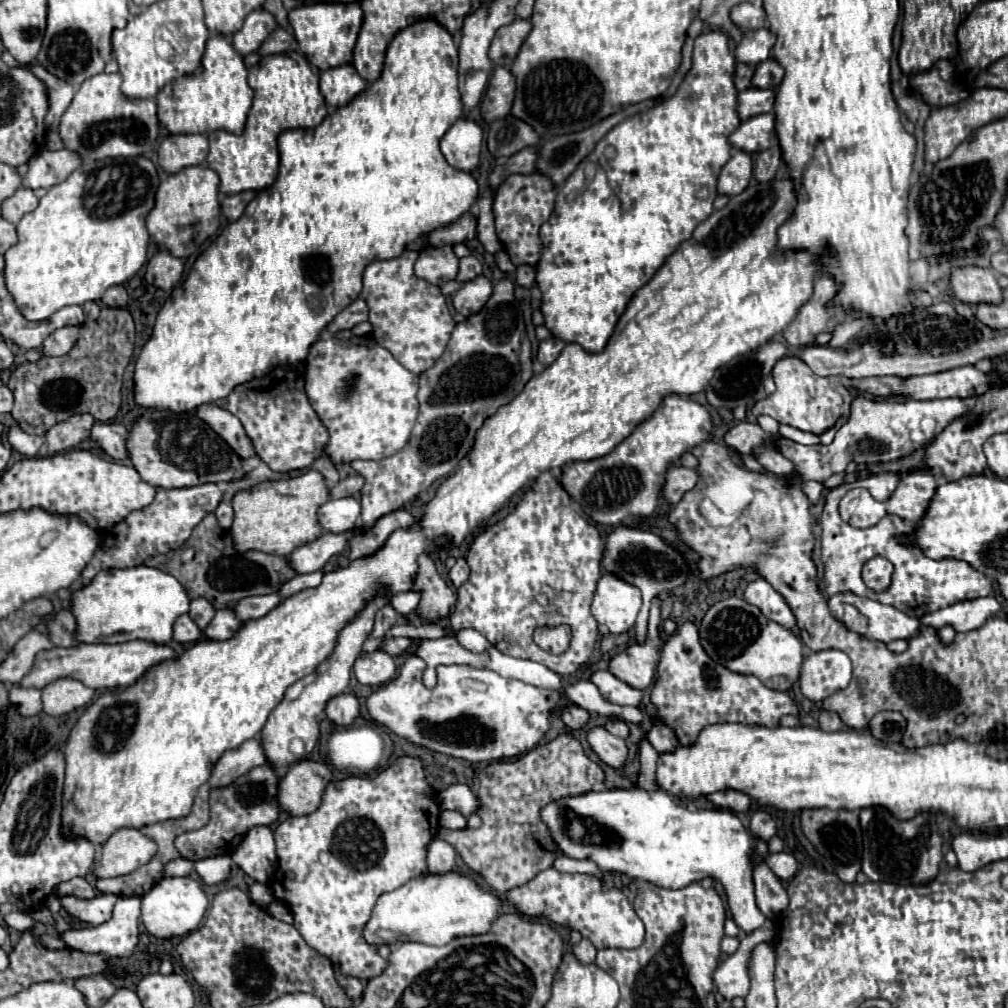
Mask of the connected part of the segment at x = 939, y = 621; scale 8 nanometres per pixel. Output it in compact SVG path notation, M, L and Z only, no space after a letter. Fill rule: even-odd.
M995 597L987 599L973 599L973 601L963 601L955 603L951 607L939 609L931 615L923 615L921 623L941 629L945 625L951 625L955 631L971 631L979 629L989 617L997 615L1001 611L1001 603Z

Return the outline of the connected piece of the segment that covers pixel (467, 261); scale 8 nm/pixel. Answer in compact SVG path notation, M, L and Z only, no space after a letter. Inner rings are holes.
M473 255L463 257L463 259L459 261L459 273L457 273L457 281L459 281L459 283L465 283L465 281L475 279L477 275L481 275L481 263L477 261L477 257L473 257Z

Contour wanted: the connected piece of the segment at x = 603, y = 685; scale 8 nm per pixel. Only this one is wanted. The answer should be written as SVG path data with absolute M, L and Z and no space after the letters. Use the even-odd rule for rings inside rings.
M597 671L597 673L593 673L591 681L599 687L599 691L603 693L605 699L611 699L611 703L619 703L619 705L641 705L643 691L641 689L635 689L635 687L623 683L623 681L619 681L609 671Z

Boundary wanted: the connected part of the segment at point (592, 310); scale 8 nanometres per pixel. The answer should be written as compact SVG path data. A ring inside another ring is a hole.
M711 31L705 35L699 35L695 39L695 49L693 49L693 67L687 73L687 77L683 79L683 83L679 85L677 93L673 97L669 97L667 101L651 107L645 113L637 113L625 121L621 121L619 125L615 125L599 143L597 147L591 151L591 155L587 155L587 159L583 159L583 163L579 163L579 167L567 177L567 181L563 183L563 187L557 193L555 199L555 209L549 217L547 223L543 223L541 227L541 241L543 241L543 255L541 261L537 265L537 287L543 293L543 305L541 311L545 315L545 325L547 329L553 333L553 337L563 339L565 343L579 343L583 345L585 351L589 353L599 353L605 349L609 337L613 335L621 315L625 313L629 301L633 299L633 295L651 281L651 277L659 271L659 267L665 263L665 259L679 247L679 243L683 243L683 239L691 237L691 231L695 231L695 227L707 219L713 211L713 201L717 197L717 177L719 171L723 169L723 165L727 163L727 159L731 157L731 143L729 137L731 133L741 125L739 113L737 113L737 89L735 89L735 57L729 51L729 39L725 33L721 31ZM611 147L611 157L605 155L605 149Z

